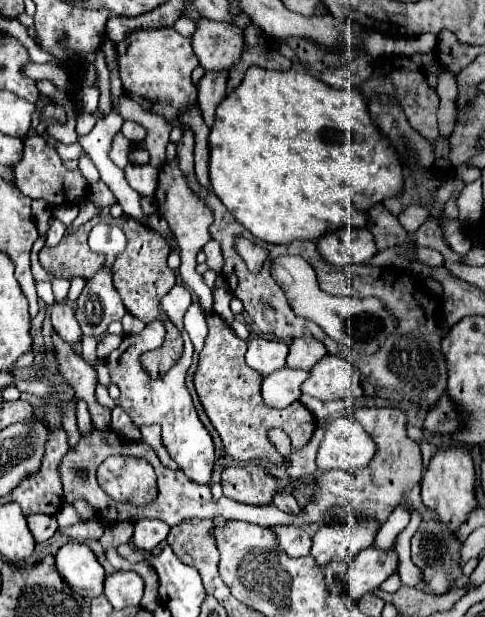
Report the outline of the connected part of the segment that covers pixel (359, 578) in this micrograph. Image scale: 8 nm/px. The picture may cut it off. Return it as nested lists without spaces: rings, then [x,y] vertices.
[[[374,545],[366,547],[348,561],[344,589],[356,601],[364,593],[378,589],[378,585],[396,571],[398,571],[396,549],[376,549]]]

